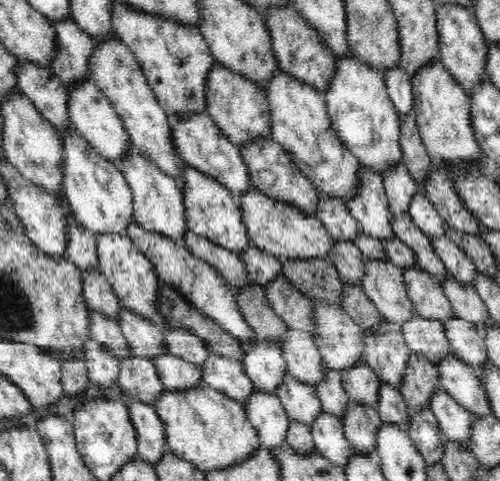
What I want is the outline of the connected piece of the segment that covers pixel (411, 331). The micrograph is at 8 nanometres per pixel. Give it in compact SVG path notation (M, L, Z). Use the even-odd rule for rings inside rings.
M415 311L414 317L410 317L410 321L401 326L410 351L423 355L432 364L438 364L453 353L443 322L424 318Z

